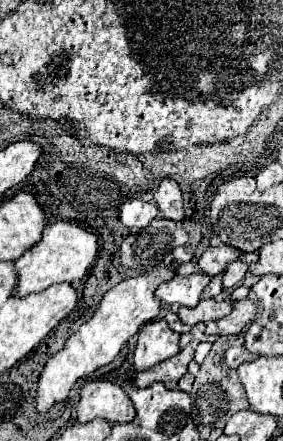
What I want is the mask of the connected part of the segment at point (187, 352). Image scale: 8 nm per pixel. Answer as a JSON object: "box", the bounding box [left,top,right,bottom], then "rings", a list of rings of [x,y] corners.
{"box":[135,341,199,389],"rings":[[[191,341],[187,347],[183,347],[175,357],[169,357],[167,361],[147,369],[147,371],[139,371],[135,373],[135,387],[143,389],[149,387],[155,381],[161,381],[167,389],[177,389],[179,379],[187,373],[187,365],[193,359],[195,347],[199,341]]]}

